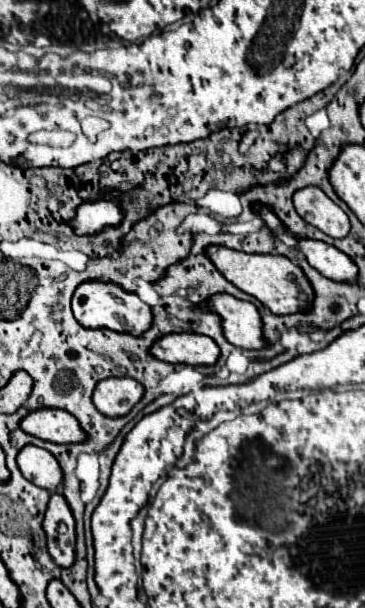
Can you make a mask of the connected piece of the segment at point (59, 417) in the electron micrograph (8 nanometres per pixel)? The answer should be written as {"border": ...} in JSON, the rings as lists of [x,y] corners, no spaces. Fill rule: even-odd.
{"border":[[[41,409],[29,413],[21,421],[21,429],[51,443],[83,443],[87,433],[81,429],[79,421],[61,409]]]}

